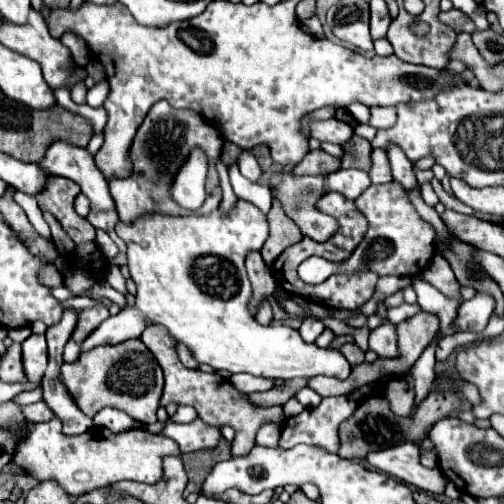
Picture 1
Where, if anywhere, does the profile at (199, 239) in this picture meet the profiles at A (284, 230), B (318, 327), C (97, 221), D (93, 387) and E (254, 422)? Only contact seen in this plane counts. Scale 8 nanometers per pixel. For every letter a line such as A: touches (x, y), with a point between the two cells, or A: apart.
A: touches (267, 236)
B: touches (303, 338)
C: touches (119, 236)
D: touches (105, 344)
E: touches (168, 331)

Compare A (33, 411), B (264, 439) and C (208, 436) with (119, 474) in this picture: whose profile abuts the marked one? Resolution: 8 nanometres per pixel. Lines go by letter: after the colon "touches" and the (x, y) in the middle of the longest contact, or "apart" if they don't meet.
A: touches (41, 422)
B: apart
C: touches (172, 440)

